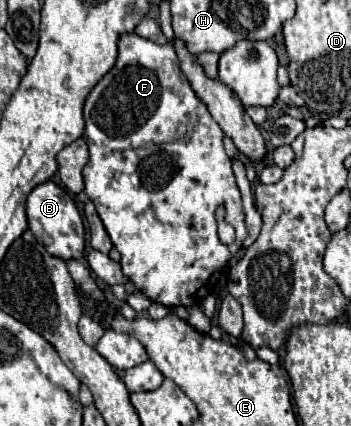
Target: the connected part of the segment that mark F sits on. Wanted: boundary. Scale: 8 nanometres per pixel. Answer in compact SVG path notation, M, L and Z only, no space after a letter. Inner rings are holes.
M124 33L118 41L118 61L116 65L98 81L98 85L90 91L88 99L86 99L86 105L84 105L84 121L86 121L86 129L84 129L84 141L88 145L88 151L90 151L90 159L88 163L84 165L84 191L86 195L90 197L90 201L96 205L96 211L114 243L114 247L120 251L122 259L120 259L120 265L122 265L122 273L144 293L148 295L152 301L156 303L162 303L162 305L170 305L170 307L192 307L194 303L200 303L206 295L212 293L212 287L214 283L220 279L222 275L222 269L228 265L230 257L242 247L242 241L246 239L248 231L246 231L246 225L244 225L244 209L240 205L240 191L238 191L238 185L236 185L236 179L234 179L234 173L232 173L232 161L230 157L226 155L224 147L222 147L222 129L220 125L212 119L210 111L206 109L206 105L196 97L196 93L192 91L188 79L184 77L182 69L180 69L180 63L178 63L178 55L174 51L174 47L170 43L166 45L156 45L144 37L138 37L136 33ZM224 205L226 209L226 223L230 223L236 231L236 237L230 245L222 245L220 237L218 237L218 223L216 223L216 209Z

